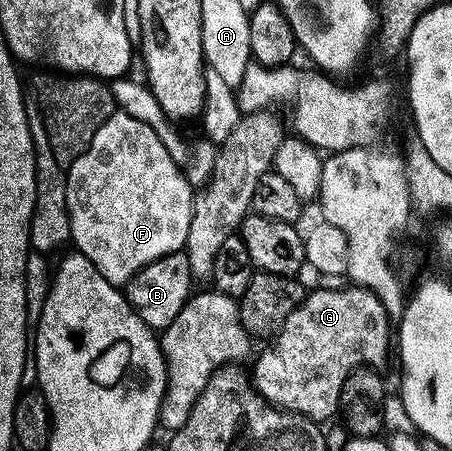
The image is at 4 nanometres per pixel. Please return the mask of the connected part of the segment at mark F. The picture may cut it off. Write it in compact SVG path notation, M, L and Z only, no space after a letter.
M118 111L109 119L105 119L105 123L101 123L97 135L93 135L93 143L89 143L85 155L78 157L72 165L66 166L65 172L67 177L68 217L71 224L70 244L78 252L83 253L85 259L89 259L89 263L93 263L93 267L97 267L97 271L101 271L101 275L105 275L105 279L109 279L111 285L116 287L126 286L127 282L137 275L137 271L141 271L146 265L161 259L165 255L180 252L186 246L189 223L191 222L193 186L187 182L187 176L183 174L181 166L172 159L169 151L165 151L165 143L161 143L161 139L157 139L157 131L153 131L153 127L141 123L141 119L133 119L133 115Z

